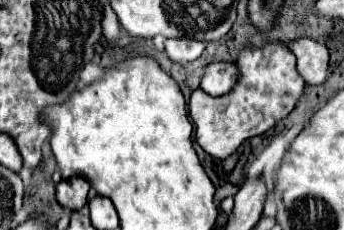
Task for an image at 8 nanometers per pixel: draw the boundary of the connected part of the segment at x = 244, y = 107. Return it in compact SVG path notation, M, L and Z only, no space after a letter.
M281 43L245 47L237 55L235 65L241 77L229 93L211 97L209 93L195 89L189 101L189 113L197 127L197 143L215 159L229 157L245 139L263 135L275 127L277 121L285 119L293 111L305 89L305 81L295 69L295 55Z

